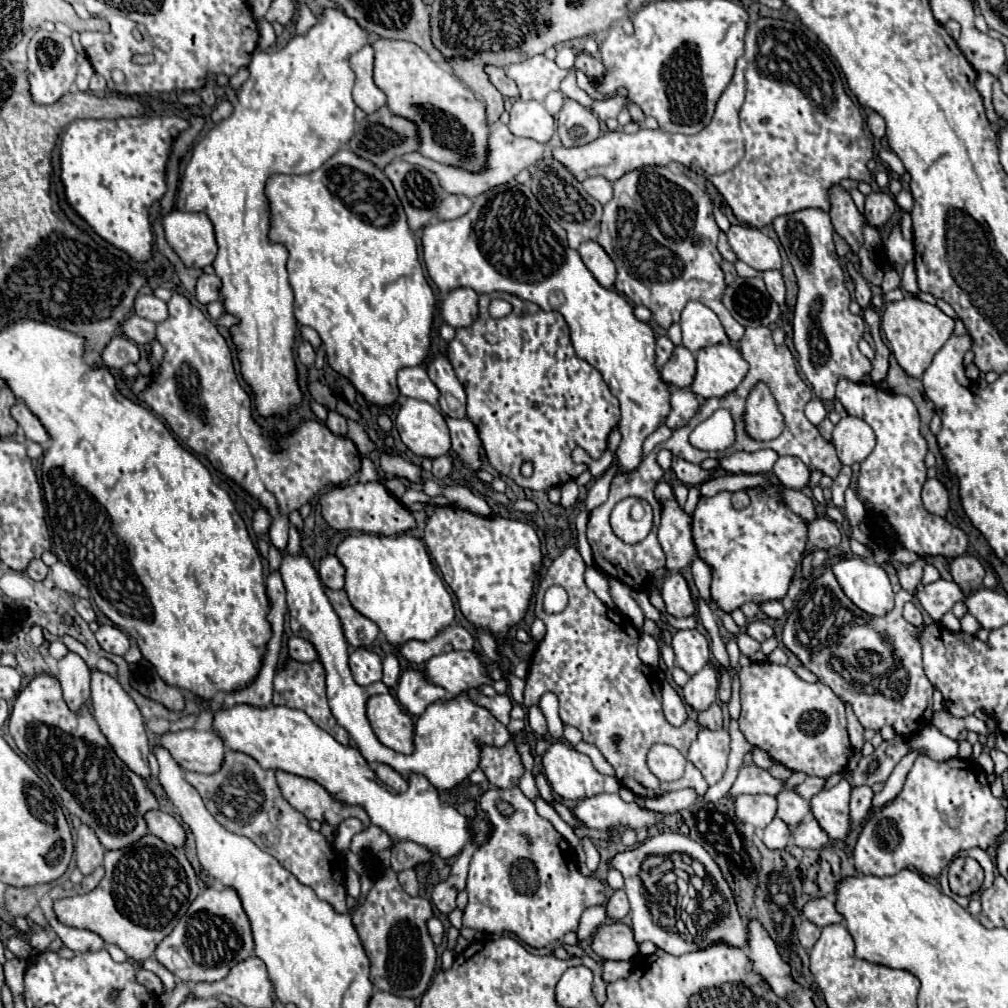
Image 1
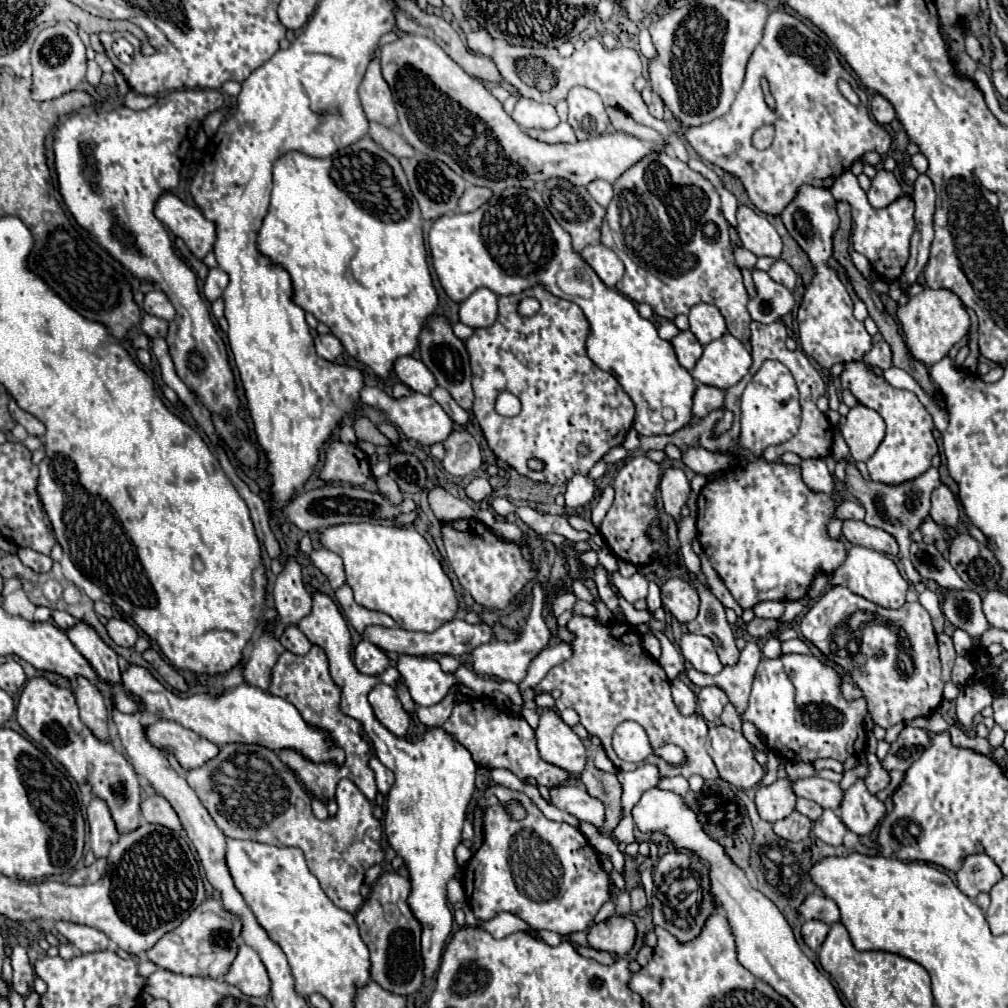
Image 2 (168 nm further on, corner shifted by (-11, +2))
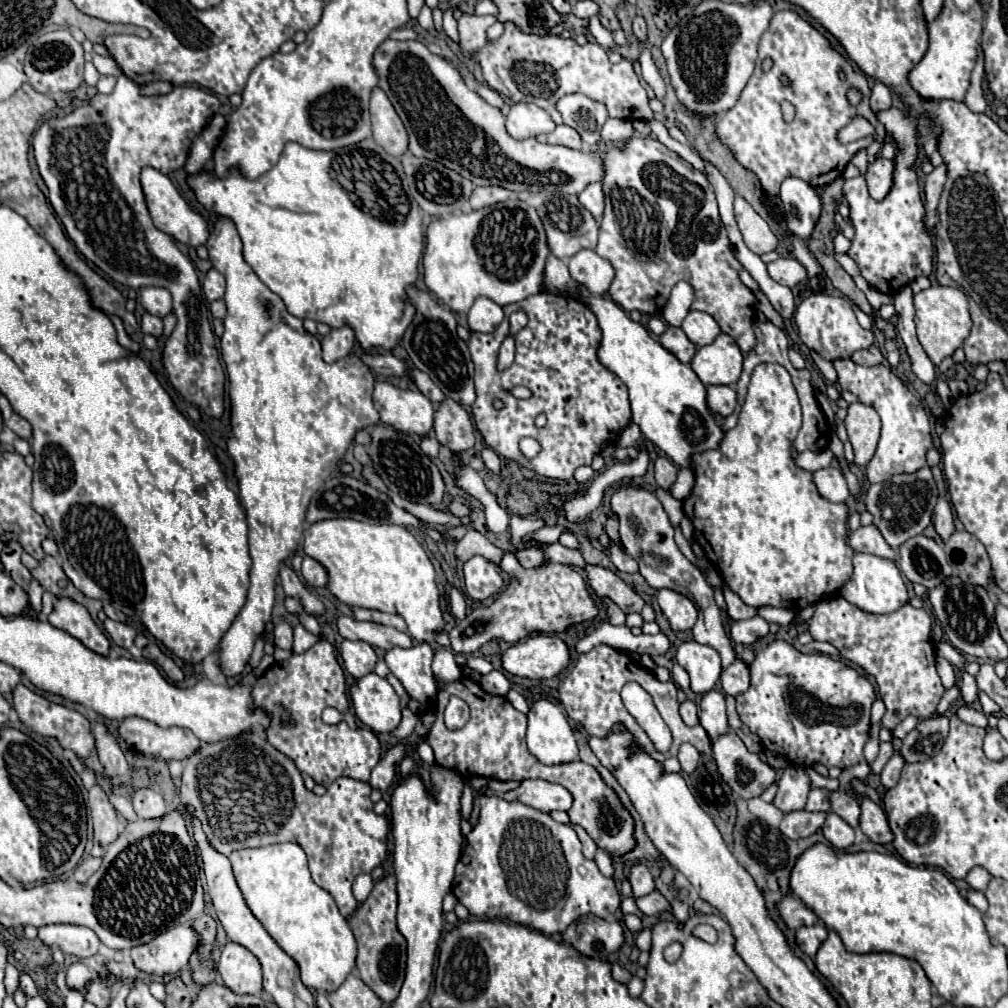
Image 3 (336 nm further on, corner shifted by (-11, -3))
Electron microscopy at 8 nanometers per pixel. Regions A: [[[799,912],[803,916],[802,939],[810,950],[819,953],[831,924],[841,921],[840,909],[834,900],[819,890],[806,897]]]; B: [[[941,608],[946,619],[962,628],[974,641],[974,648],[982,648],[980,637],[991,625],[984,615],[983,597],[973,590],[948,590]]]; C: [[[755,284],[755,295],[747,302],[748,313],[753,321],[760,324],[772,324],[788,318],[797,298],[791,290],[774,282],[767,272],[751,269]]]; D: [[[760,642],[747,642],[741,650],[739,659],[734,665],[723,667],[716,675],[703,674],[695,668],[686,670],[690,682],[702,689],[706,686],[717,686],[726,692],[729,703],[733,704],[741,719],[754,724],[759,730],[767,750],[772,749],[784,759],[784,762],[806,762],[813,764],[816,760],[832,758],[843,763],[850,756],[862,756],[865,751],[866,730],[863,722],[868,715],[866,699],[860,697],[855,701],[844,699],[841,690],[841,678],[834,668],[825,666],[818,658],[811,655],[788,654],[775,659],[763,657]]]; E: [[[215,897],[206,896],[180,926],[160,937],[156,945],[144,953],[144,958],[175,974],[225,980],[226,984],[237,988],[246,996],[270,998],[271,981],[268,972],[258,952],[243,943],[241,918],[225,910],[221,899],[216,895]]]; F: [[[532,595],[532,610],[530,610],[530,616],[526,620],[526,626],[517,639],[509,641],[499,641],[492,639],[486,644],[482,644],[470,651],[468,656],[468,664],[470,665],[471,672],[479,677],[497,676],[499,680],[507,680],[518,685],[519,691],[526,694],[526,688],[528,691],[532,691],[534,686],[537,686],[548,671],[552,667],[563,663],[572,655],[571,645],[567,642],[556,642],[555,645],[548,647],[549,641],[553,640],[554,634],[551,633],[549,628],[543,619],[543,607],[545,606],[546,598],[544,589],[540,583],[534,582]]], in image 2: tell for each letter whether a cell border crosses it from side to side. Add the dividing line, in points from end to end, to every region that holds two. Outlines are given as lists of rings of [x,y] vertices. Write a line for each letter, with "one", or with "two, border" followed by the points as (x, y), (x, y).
A: two, border (803, 921), (811, 918), (819, 919), (829, 926)
B: one
C: one
D: two, border (763, 657), (755, 669), (747, 707), (741, 717)
E: two, border (243, 943), (238, 947), (236, 955), (223, 977), (224, 979)
F: two, border (547, 646), (530, 661), (525, 675), (517, 684)

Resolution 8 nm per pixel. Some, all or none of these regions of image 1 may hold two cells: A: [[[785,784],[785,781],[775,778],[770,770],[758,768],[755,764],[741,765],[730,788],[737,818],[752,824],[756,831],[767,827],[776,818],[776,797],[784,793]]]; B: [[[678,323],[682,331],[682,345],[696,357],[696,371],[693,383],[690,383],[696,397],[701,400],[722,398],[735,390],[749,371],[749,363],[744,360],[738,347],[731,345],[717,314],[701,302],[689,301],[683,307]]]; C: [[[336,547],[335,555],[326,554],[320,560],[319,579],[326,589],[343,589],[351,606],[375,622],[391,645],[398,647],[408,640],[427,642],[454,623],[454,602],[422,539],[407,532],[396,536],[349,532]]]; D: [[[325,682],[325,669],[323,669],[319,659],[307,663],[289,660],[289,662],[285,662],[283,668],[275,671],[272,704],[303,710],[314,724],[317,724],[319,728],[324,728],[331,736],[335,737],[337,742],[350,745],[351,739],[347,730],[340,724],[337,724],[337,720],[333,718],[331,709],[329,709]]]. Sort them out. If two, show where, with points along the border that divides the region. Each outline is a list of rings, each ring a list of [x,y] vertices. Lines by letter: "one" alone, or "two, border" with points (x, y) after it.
A: two, border (734, 797), (736, 795), (757, 793), (773, 795), (775, 797)
B: two, border (730, 343), (707, 345), (701, 347), (695, 354)
C: two, border (335, 555), (344, 570), (343, 588)
D: one

